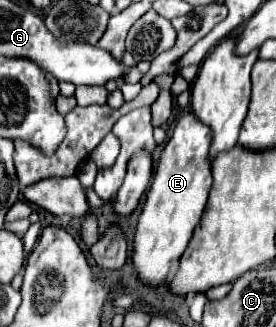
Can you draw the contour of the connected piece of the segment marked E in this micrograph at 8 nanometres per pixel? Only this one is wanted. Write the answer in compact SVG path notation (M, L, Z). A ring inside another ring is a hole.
M189 110L179 118L173 136L169 138L169 142L161 152L153 182L145 198L143 212L137 222L133 246L133 264L135 270L139 272L139 278L145 284L157 286L167 278L171 260L183 254L187 242L191 240L193 228L201 220L201 214L207 204L207 194L213 184L211 158L209 158L211 142L213 142L211 128Z

